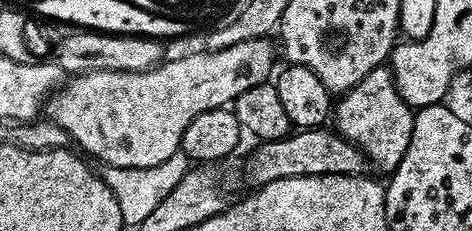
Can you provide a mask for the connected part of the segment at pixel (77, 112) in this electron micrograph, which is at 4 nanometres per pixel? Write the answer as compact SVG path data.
M268 36L252 37L246 41L235 43L226 49L209 49L205 53L189 53L186 57L177 57L174 61L169 59L162 60L160 65L153 66L152 69L140 69L139 71L127 71L126 69L106 69L104 67L93 67L90 73L85 73L73 81L68 81L58 88L54 95L47 103L47 111L50 120L56 122L57 125L67 130L70 138L76 141L86 150L83 150L90 158L98 157L106 166L115 168L147 168L155 167L156 164L163 163L171 155L175 155L181 148L181 140L183 139L183 131L187 131L187 123L191 123L191 119L195 119L195 115L199 115L203 111L211 111L212 109L224 109L232 106L236 102L239 95L243 95L243 91L247 91L256 85L264 85L270 80L273 69L273 49L275 53L275 45L269 42Z

